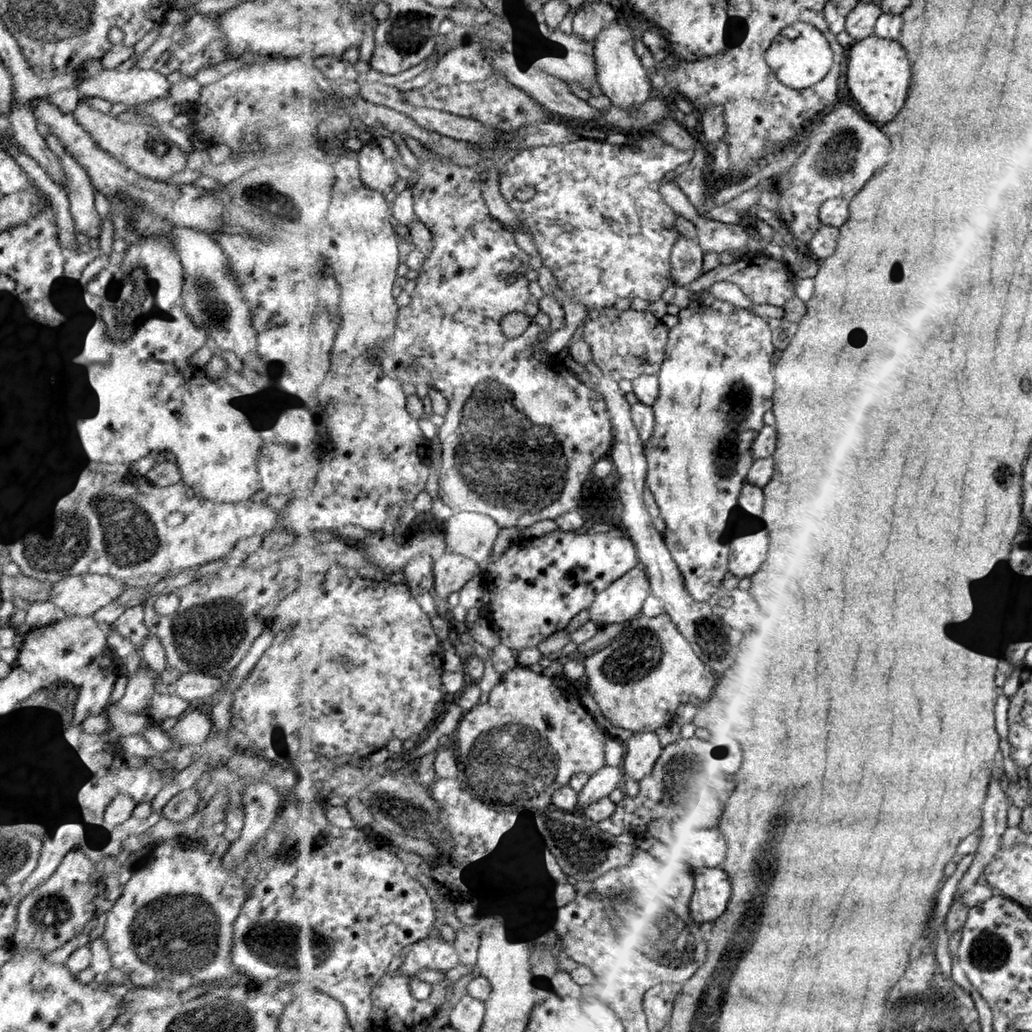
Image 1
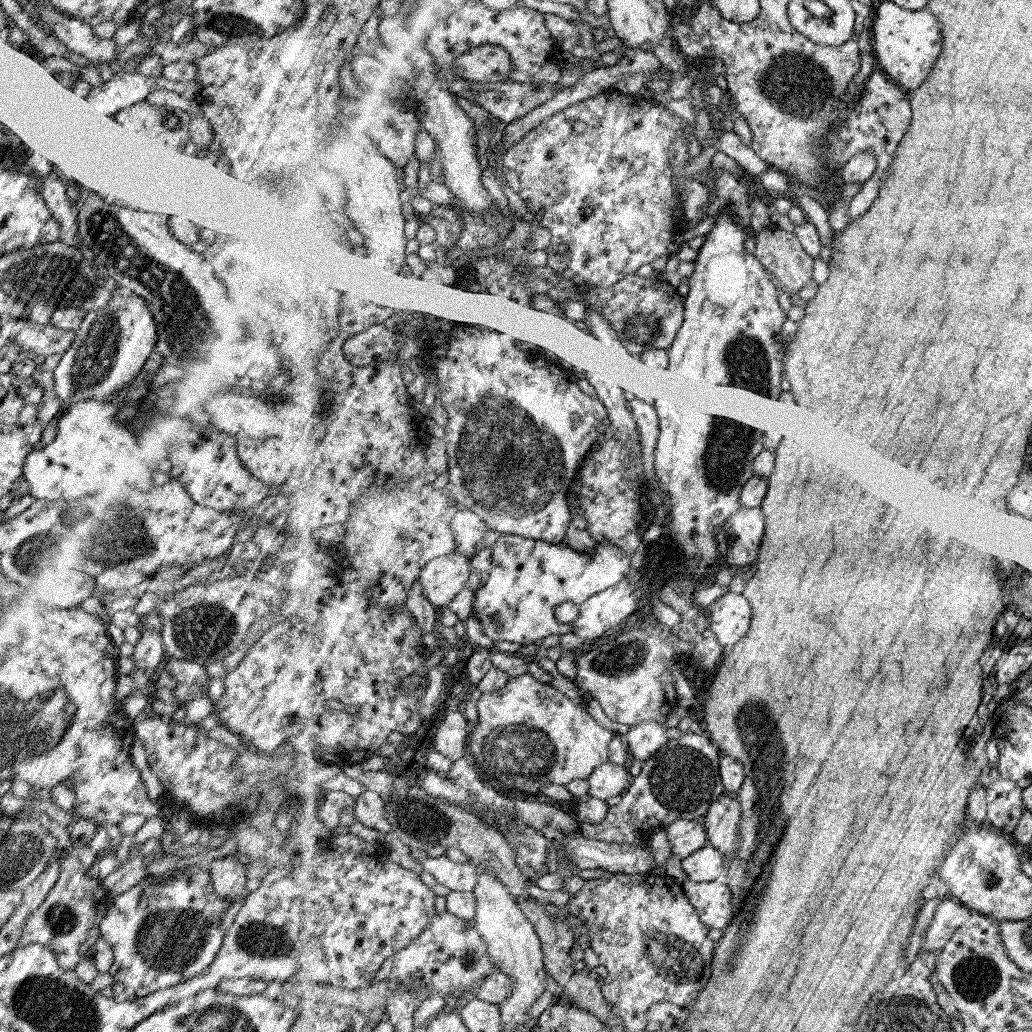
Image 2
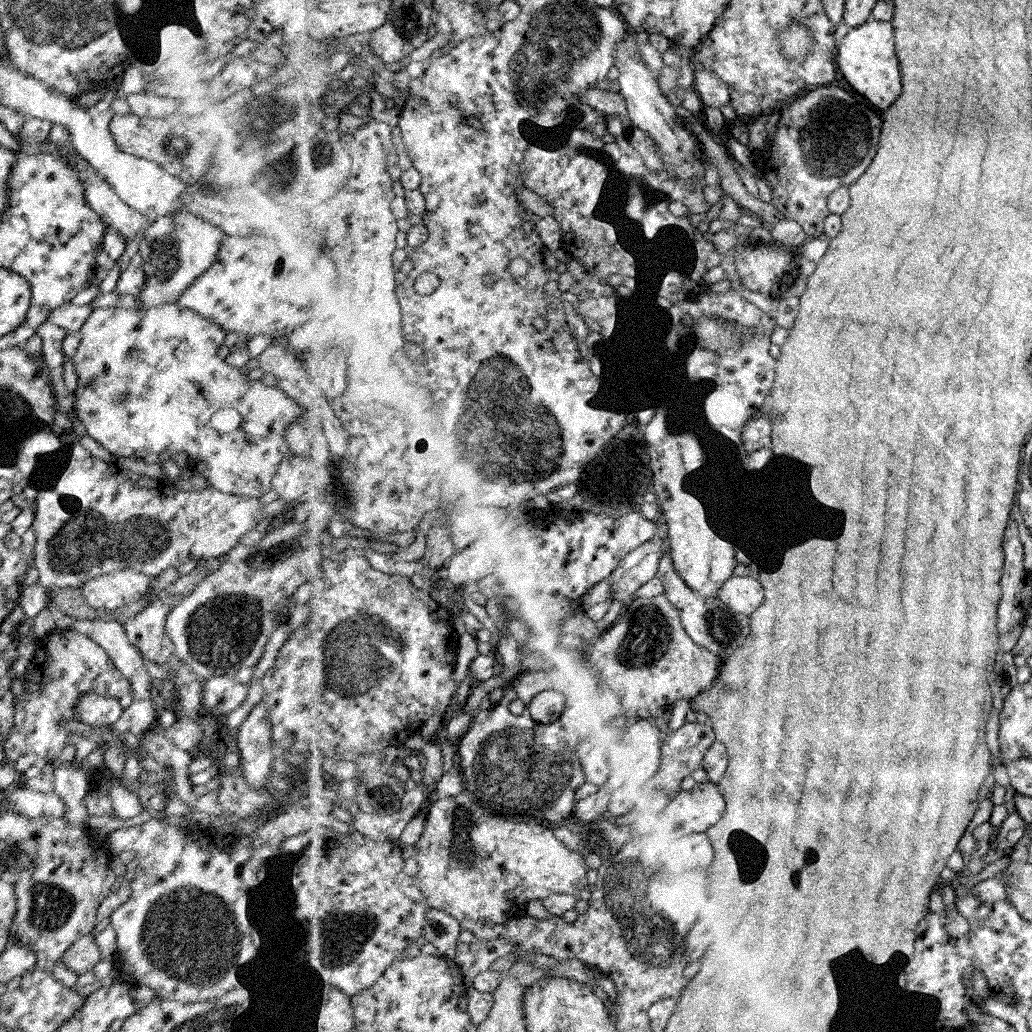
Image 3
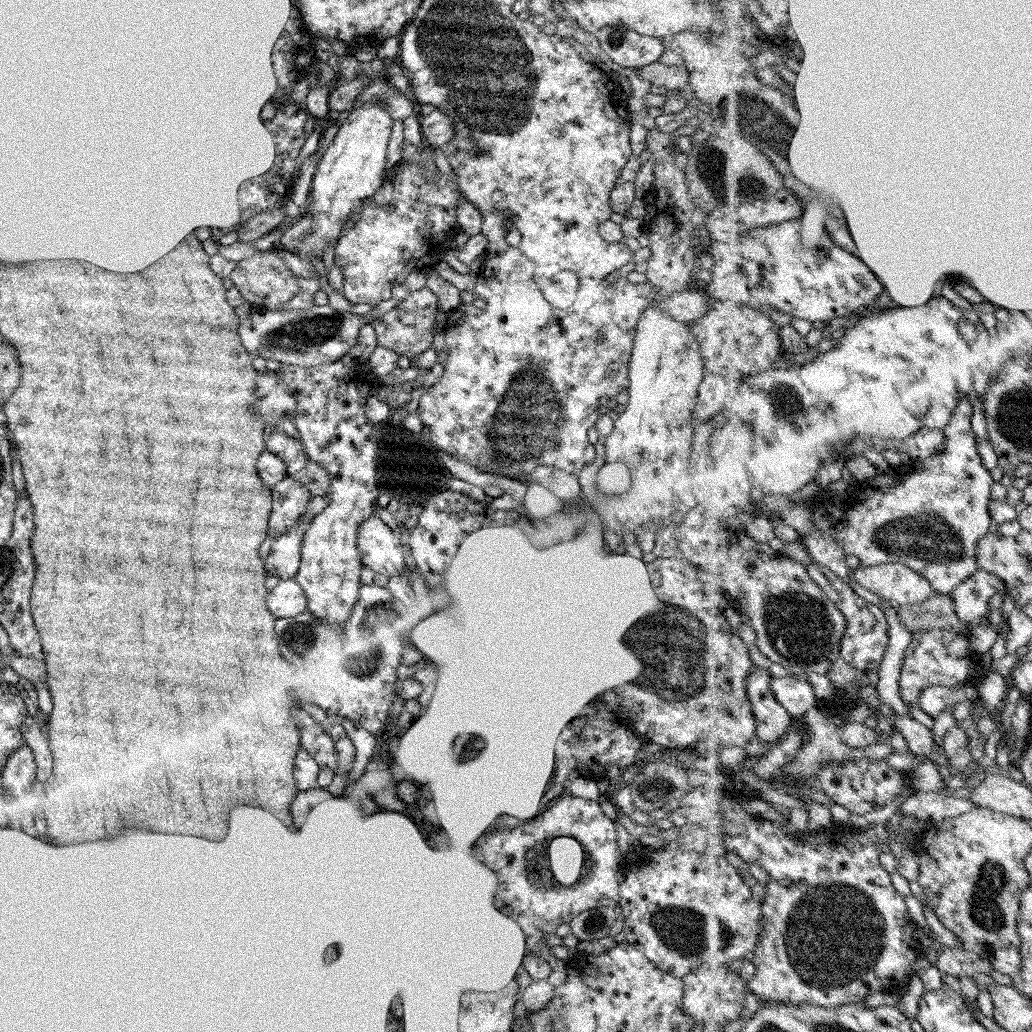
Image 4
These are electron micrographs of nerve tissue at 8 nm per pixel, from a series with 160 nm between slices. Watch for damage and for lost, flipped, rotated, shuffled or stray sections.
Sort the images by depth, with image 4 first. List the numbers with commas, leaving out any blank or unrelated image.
4, 3, 1, 2

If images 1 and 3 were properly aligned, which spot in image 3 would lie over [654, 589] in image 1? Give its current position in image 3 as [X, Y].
[653, 572]

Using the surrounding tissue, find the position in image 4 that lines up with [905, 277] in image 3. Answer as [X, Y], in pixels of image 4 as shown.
[131, 280]

